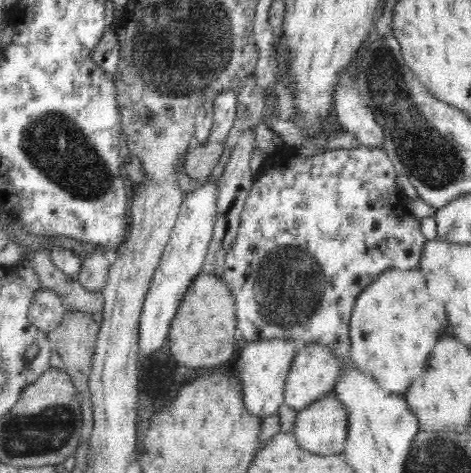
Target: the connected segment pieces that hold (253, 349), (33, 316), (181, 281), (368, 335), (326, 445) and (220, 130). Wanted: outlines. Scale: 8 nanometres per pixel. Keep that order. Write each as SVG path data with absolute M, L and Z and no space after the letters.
M260 340L246 343L236 359L236 370L242 382L243 403L251 417L266 419L278 414L283 403L286 380L292 366L292 359L303 343L300 340Z
M39 286L30 303L27 318L40 331L48 333L55 330L67 311L68 309L62 304L62 299L54 291Z
M205 182L196 190L185 194L182 207L179 210L170 240L164 247L158 268L151 280L146 300L140 316L140 336L138 336L139 359L146 360L159 348L167 346L170 325L178 307L190 288L192 281L202 272L208 246L214 234L214 224L218 216L218 185L215 182Z
M419 267L410 270L388 268L358 294L349 326L351 358L358 370L374 378L382 391L404 395L424 372L438 338L448 334L449 329L446 307L427 293L427 284Z
M332 394L297 411L294 434L300 448L330 456L345 449L348 413Z
M222 91L212 102L213 126L208 140L224 142L237 116L236 91Z

